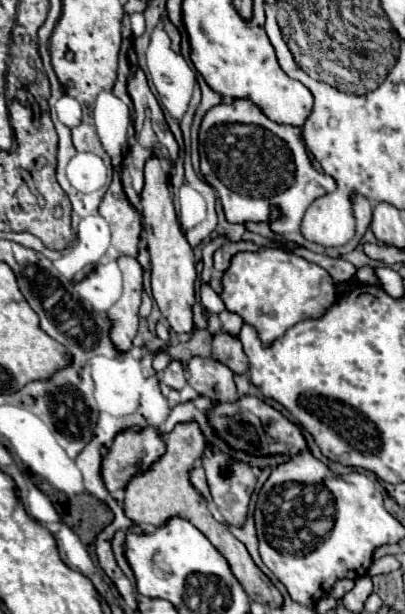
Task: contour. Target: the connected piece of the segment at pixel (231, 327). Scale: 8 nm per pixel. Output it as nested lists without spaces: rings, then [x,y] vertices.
[[[223,310],[223,312],[219,314],[219,318],[221,318],[221,322],[223,322],[223,330],[237,336],[237,332],[239,332],[241,326],[243,326],[243,318],[241,318],[239,314],[227,312],[227,310]]]

